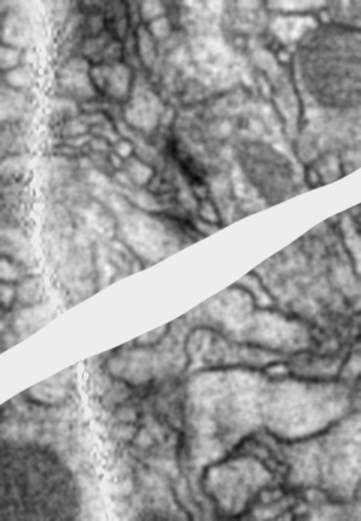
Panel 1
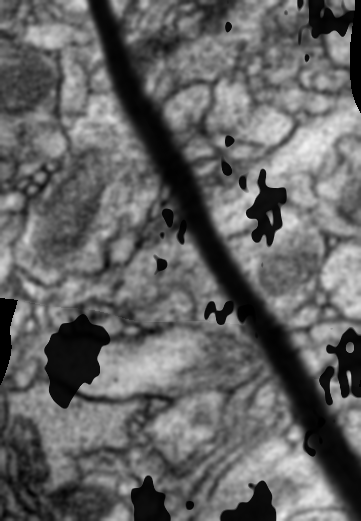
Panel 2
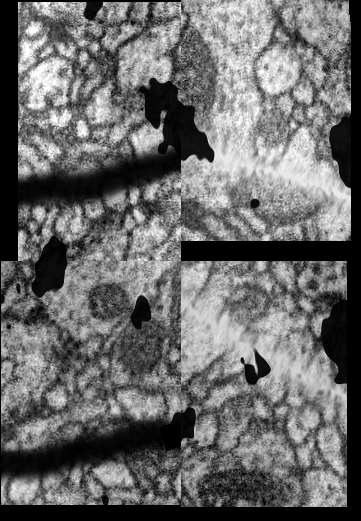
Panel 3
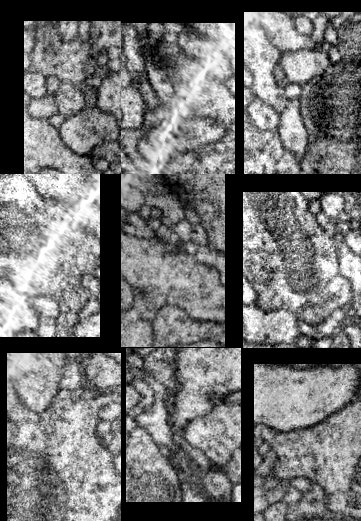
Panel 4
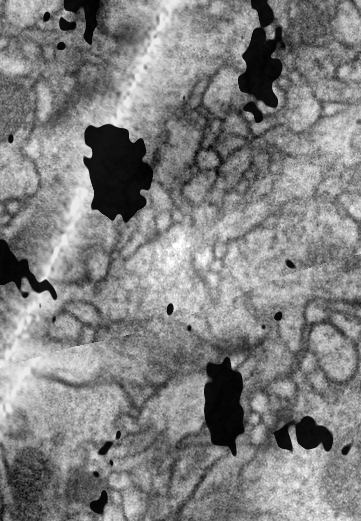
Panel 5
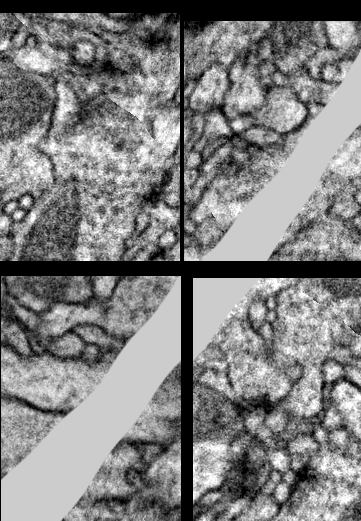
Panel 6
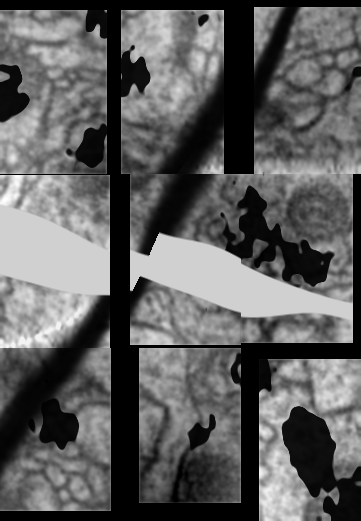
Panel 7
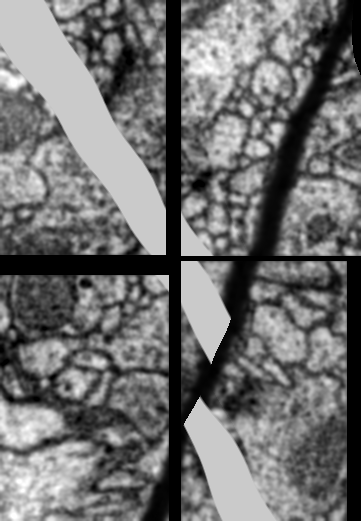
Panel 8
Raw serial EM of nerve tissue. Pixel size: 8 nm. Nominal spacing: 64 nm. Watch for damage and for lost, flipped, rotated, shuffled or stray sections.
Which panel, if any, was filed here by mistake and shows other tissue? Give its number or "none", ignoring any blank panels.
3

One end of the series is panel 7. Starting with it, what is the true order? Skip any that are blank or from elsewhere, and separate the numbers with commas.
7, 1, 4, 2, 6, 5, 8

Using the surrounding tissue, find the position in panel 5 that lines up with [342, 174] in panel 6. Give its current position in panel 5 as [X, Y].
[329, 151]

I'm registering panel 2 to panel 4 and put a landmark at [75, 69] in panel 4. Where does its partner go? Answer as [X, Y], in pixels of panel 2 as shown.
[278, 64]

